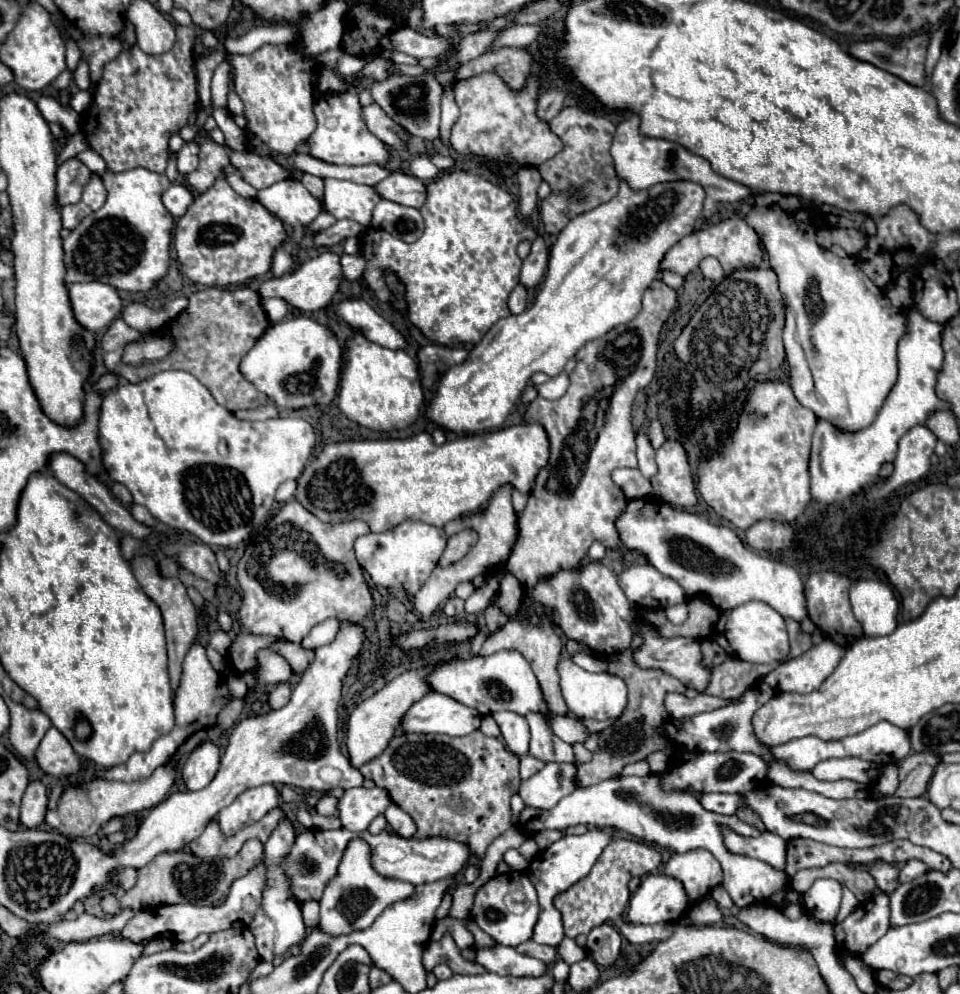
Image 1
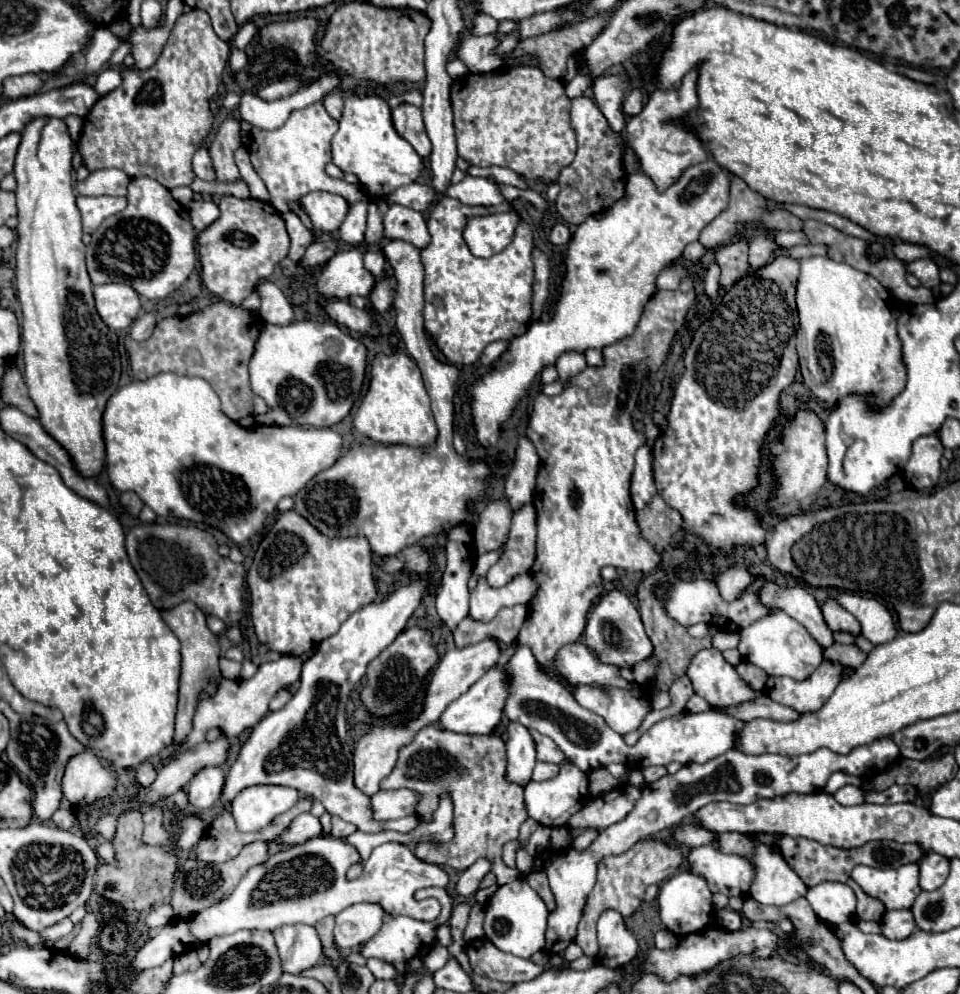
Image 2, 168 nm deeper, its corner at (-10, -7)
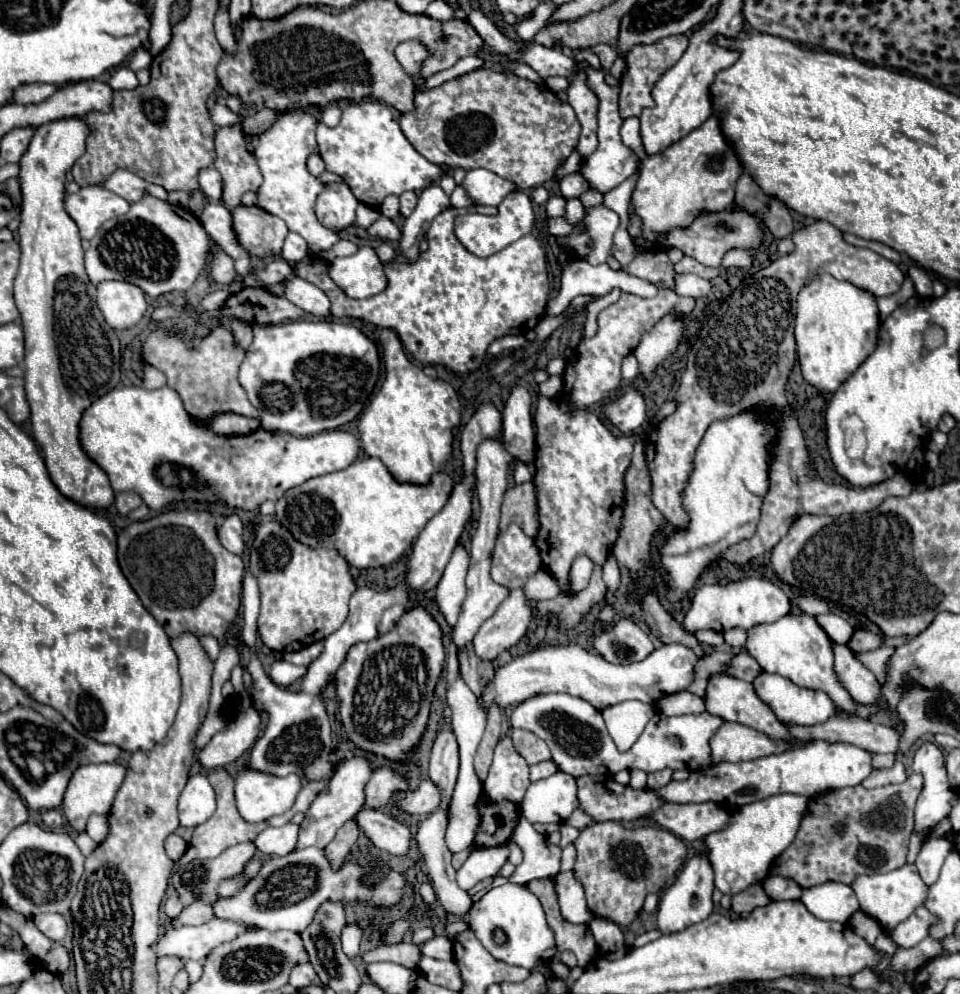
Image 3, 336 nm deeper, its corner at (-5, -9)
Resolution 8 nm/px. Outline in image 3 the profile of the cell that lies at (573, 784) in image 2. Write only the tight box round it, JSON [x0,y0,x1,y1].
[520,771,576,823]

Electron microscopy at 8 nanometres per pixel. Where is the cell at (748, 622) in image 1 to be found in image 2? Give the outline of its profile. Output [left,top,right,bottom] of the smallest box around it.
[739,611,823,681]

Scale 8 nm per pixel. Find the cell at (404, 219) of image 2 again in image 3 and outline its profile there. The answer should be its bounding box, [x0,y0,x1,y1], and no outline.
[380,195,400,219]

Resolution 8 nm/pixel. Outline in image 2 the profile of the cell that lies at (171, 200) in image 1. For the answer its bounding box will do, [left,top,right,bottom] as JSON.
[187,201,219,231]

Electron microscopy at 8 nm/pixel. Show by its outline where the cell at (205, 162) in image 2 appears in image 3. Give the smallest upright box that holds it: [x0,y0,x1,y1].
[200,167,222,201]

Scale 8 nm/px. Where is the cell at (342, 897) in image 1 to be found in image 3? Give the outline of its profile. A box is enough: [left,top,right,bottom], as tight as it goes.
[342,923,362,959]

